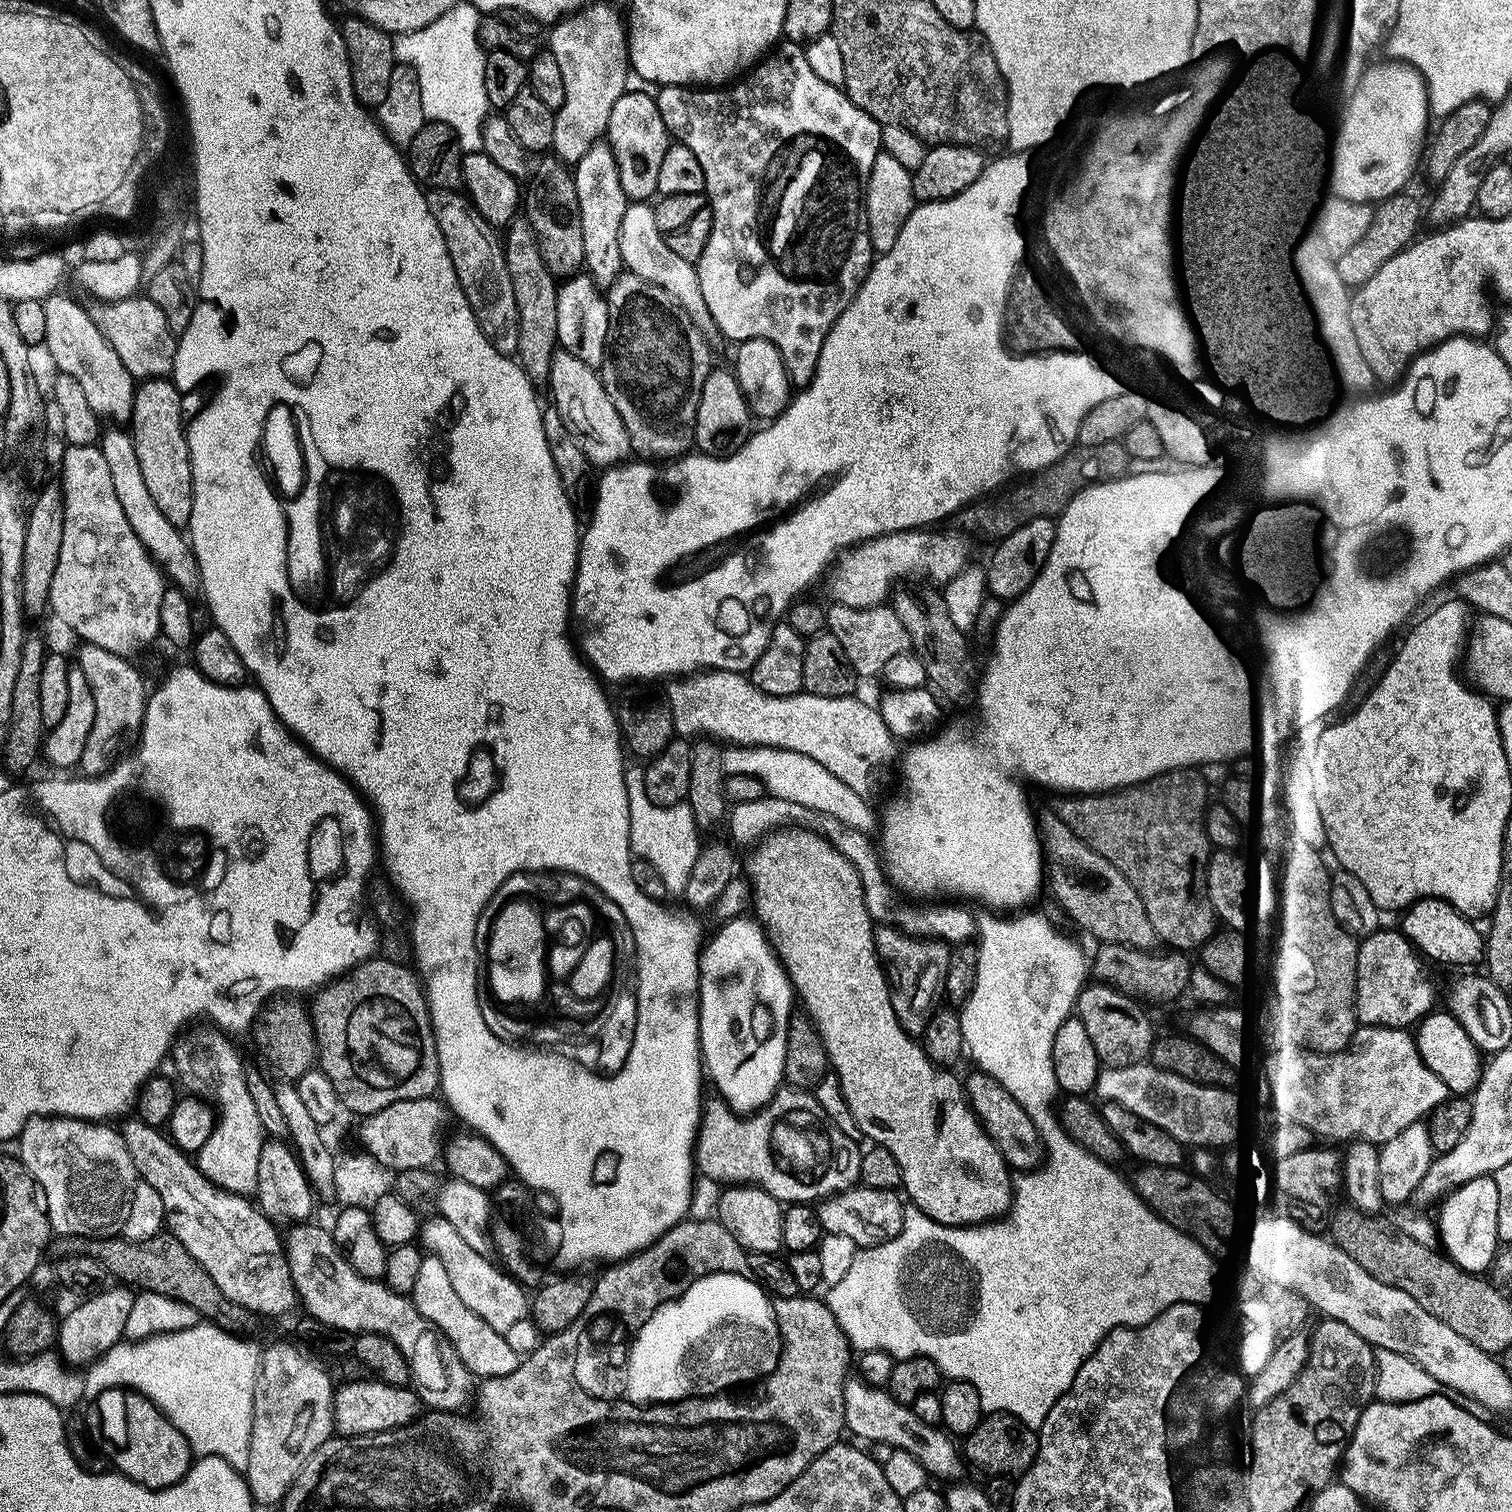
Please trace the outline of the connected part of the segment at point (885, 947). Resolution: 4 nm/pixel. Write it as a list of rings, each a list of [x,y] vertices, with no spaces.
[[[887,926],[877,927],[875,933],[876,950],[880,954],[880,963],[884,965],[893,1014],[909,1036],[921,1037],[932,1016],[932,1002],[936,998],[936,991],[948,972],[949,945],[934,940],[922,940],[919,936],[908,936],[899,928]]]

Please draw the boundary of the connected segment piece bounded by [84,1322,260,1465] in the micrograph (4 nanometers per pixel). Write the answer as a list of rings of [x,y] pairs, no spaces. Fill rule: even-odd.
[[[202,1322],[182,1332],[152,1336],[149,1340],[121,1342],[87,1369],[84,1376],[84,1395],[88,1398],[99,1398],[102,1393],[113,1390],[131,1390],[142,1395],[155,1404],[164,1413],[165,1418],[184,1435],[197,1457],[217,1456],[227,1464],[235,1465],[236,1440],[244,1450],[252,1441],[252,1397],[256,1380],[260,1376],[260,1365],[255,1359],[236,1361],[236,1340],[237,1337],[225,1328]]]

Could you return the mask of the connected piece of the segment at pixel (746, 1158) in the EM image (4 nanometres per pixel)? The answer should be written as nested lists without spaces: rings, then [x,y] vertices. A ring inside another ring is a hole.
[[[781,1087],[762,1111],[754,1112],[747,1118],[733,1112],[723,1100],[713,1100],[713,1104],[711,1101],[705,1107],[696,1138],[694,1159],[701,1177],[709,1176],[720,1186],[755,1186],[769,1192],[784,1206],[812,1206],[857,1187],[861,1153],[856,1153],[857,1145],[853,1140],[846,1138],[846,1134],[839,1132],[828,1121],[827,1114],[811,1091]]]

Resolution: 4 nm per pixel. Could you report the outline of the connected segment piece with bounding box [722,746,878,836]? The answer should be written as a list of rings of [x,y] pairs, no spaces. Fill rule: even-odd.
[[[753,746],[753,747],[729,747],[722,762],[725,766],[728,776],[748,776],[754,777],[758,781],[762,781],[765,791],[769,797],[776,800],[794,802],[795,805],[800,805],[803,808],[810,809],[812,812],[817,812],[823,816],[834,817],[835,820],[842,821],[844,825],[860,832],[864,835],[873,835],[878,828],[878,816],[864,809],[857,808],[862,804],[861,797],[856,796],[851,789],[847,788],[842,781],[826,770],[822,764],[794,751],[788,751],[782,748],[772,748],[770,746]]]

